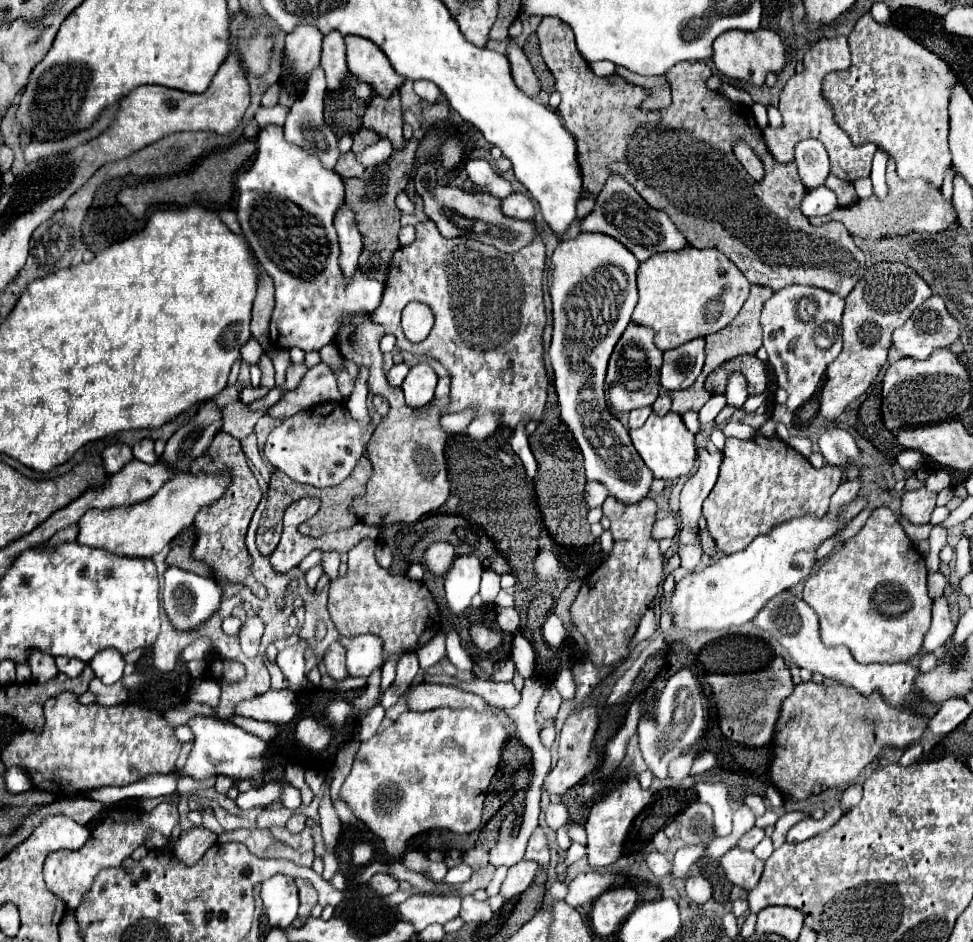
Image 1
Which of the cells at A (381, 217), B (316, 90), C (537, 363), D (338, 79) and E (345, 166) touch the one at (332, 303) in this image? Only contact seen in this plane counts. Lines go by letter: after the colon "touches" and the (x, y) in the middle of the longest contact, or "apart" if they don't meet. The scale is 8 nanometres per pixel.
A: touches (369, 276)
B: touches (305, 150)
C: touches (380, 299)
D: apart
E: touches (338, 174)

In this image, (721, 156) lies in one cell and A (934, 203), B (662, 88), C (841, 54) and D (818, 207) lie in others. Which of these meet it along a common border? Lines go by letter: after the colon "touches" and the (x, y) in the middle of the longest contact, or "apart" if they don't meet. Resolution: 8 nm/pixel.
A: touches (831, 221)
B: touches (650, 93)
C: touches (771, 152)
D: touches (799, 205)

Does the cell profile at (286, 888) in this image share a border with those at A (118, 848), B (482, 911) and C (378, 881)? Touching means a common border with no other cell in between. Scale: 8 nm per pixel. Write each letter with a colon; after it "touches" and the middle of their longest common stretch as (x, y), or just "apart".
A: apart
B: apart
C: apart

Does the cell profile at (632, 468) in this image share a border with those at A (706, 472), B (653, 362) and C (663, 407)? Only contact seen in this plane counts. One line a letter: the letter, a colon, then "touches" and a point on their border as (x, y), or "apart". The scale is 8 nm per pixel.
A: apart
B: touches (606, 371)
C: apart

